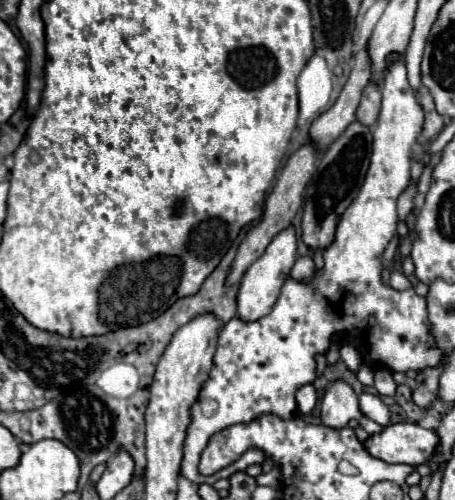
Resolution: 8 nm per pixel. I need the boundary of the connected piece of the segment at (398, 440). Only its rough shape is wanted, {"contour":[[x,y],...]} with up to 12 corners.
{"contour":[[395,423],[365,441],[387,463],[417,467],[439,435],[417,423]]}

